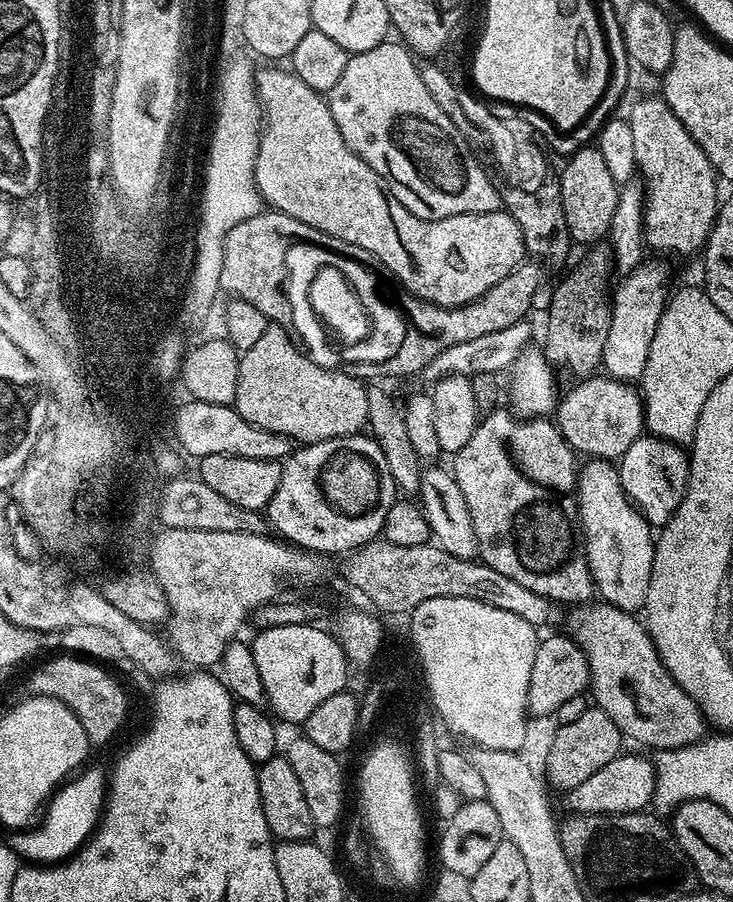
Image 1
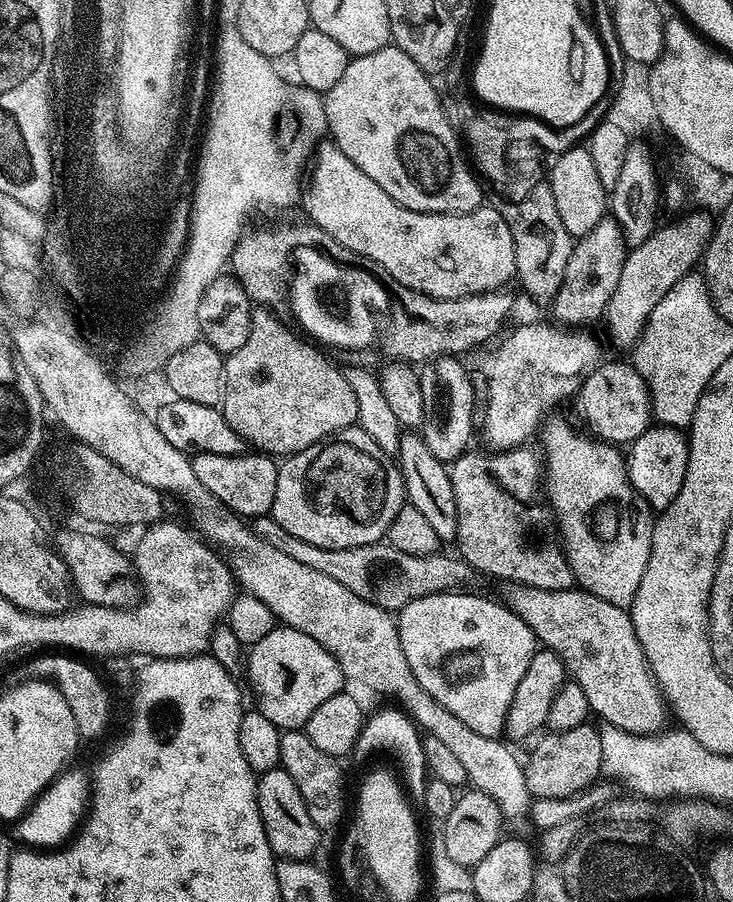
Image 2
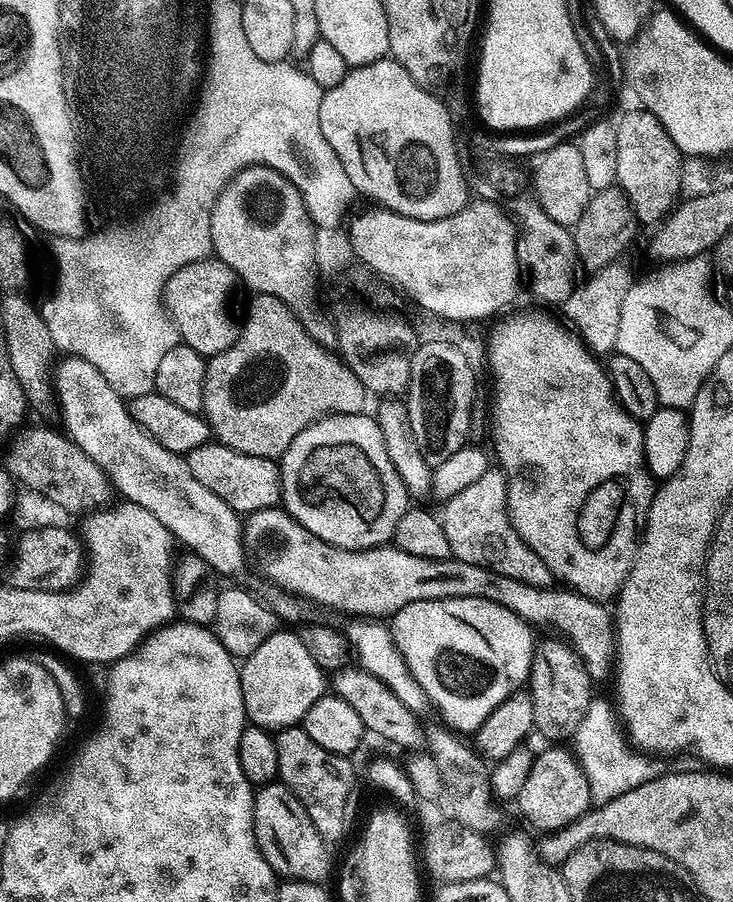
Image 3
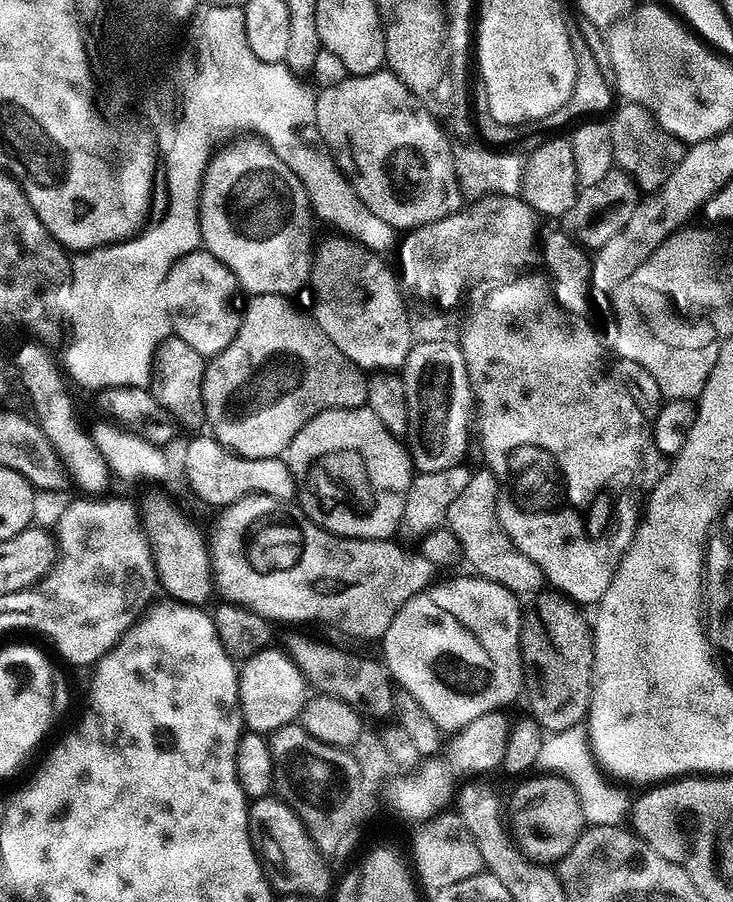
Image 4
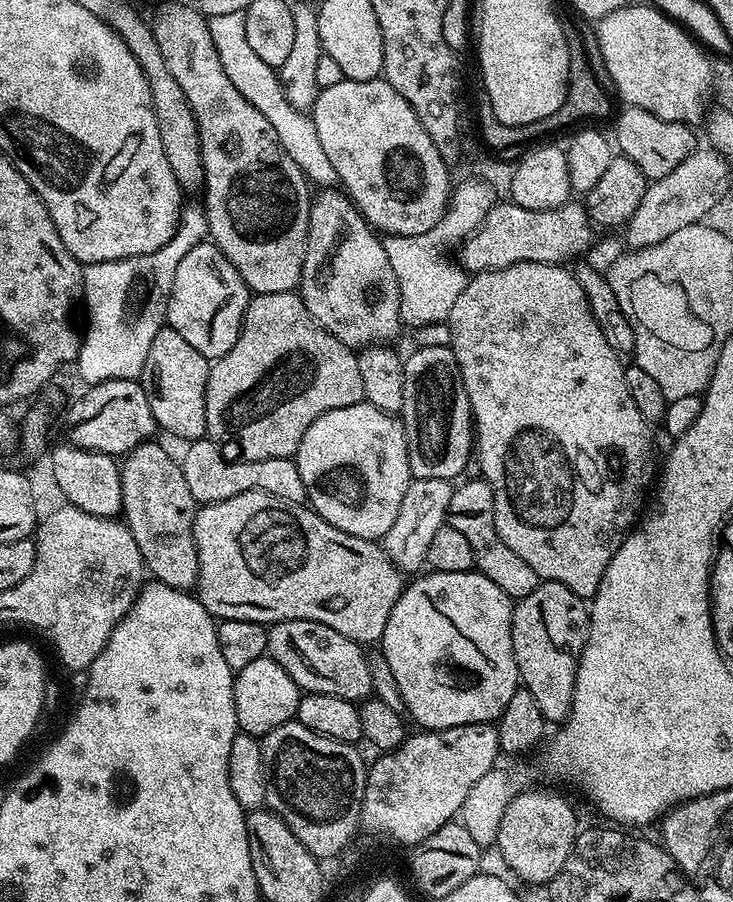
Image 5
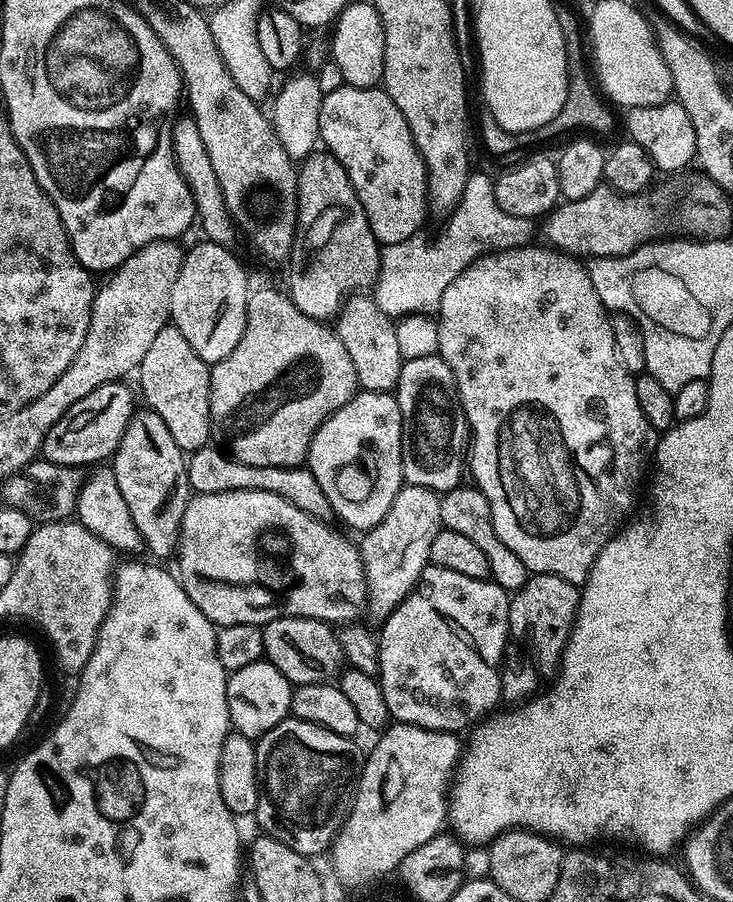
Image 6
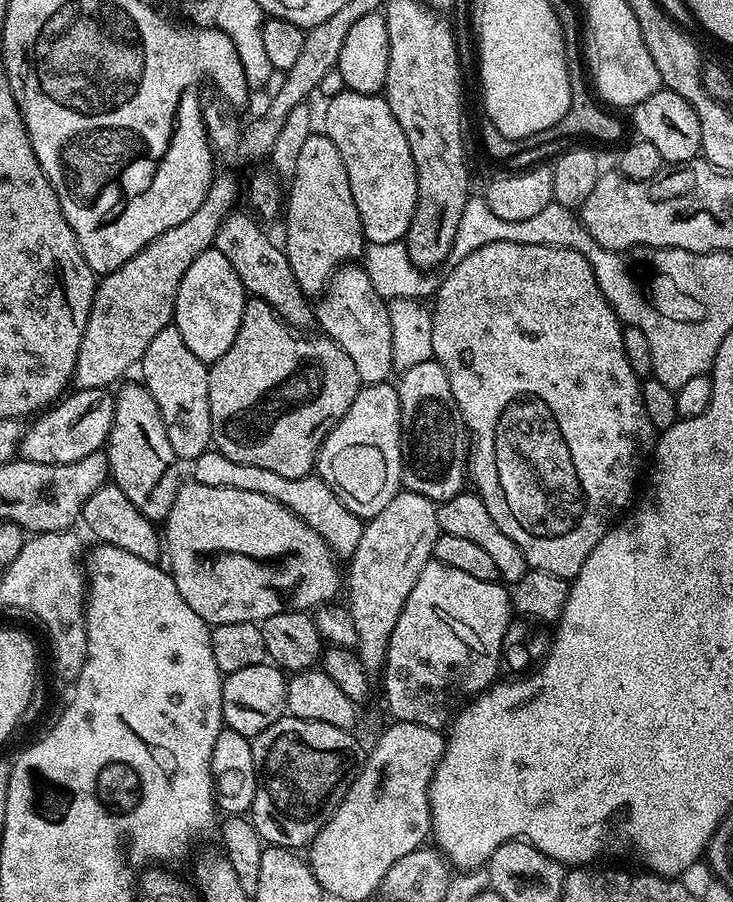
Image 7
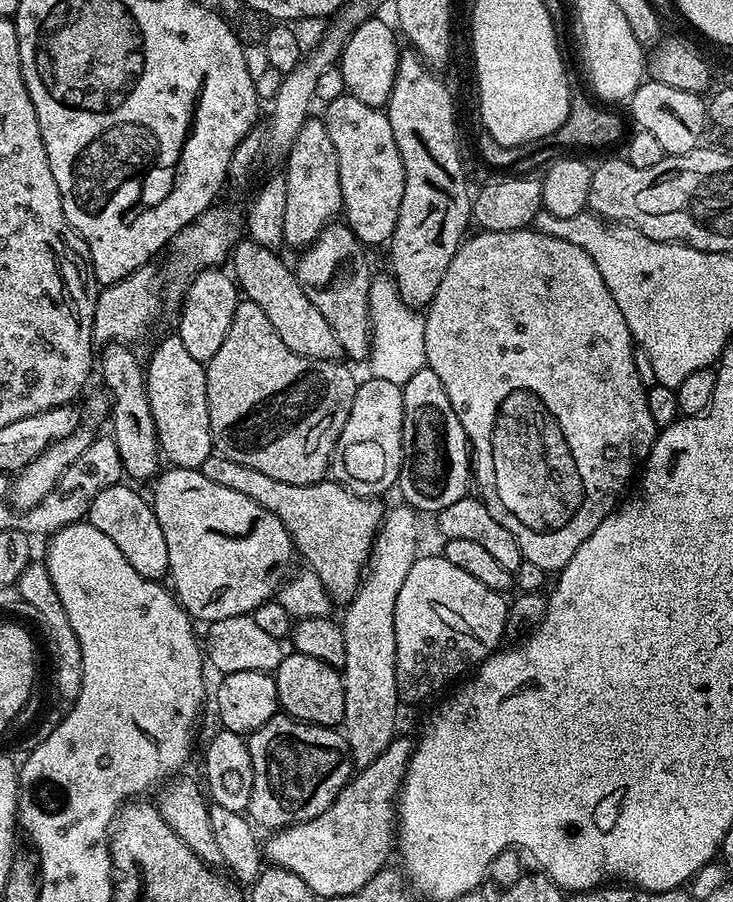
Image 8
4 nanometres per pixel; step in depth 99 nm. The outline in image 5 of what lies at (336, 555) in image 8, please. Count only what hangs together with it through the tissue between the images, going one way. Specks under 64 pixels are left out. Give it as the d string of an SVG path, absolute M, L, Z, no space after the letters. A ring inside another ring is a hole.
M211 439L191 441L184 452L184 460L179 461L180 469L184 472L186 486L190 486L190 494L197 505L222 502L226 498L234 498L234 494L243 492L268 492L291 504L304 504L308 499L302 486L302 477L298 474L298 466L292 458L266 458L265 460L224 460L224 456L216 448Z

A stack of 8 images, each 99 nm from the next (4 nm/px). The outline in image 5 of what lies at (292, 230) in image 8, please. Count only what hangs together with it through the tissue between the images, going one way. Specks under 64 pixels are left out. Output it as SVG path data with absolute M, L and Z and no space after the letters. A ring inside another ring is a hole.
M324 190L313 199L310 210L310 226L306 254L302 262L302 274L298 291L304 299L306 310L338 342L353 350L363 350L373 346L388 346L402 329L400 318L400 291L398 278L394 278L394 266L386 258L383 239L374 231L371 224L360 215L356 205L343 191Z

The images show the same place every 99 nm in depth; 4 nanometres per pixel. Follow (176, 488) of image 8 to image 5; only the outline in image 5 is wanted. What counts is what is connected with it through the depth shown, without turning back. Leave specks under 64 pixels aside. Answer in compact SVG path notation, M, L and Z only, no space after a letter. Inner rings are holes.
M243 492L234 494L234 498L226 498L222 502L197 507L194 518L194 542L198 550L198 578L194 592L200 605L217 621L241 620L271 626L283 620L313 620L338 630L338 634L346 634L346 638L350 638L355 644L369 646L368 644L374 643L375 640L377 643L383 637L386 622L390 618L390 610L394 610L394 602L398 602L401 592L406 587L405 577L394 561L384 553L379 543L354 538L354 534L346 534L330 526L330 522L326 522L316 512L313 512L311 507L304 504L291 504L280 500L277 496L271 496L268 492Z

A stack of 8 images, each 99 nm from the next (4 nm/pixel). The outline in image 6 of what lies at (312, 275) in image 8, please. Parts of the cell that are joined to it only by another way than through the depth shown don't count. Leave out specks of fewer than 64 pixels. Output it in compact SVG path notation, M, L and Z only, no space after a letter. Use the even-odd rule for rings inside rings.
M355 297L349 301L335 321L336 336L346 346L346 354L354 361L354 374L357 385L366 392L392 392L396 387L405 358L398 350L397 321L382 314L375 299Z

